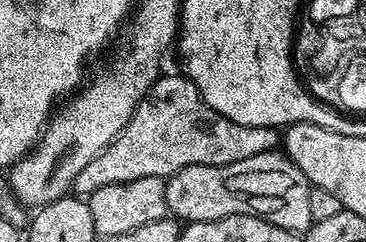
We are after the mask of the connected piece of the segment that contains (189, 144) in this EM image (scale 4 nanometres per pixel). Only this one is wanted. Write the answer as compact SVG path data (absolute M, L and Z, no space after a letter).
M183 73L167 74L149 88L120 135L78 172L74 187L77 195L87 196L111 182L140 180L142 176L167 180L190 164L234 164L281 145L282 134L277 127L234 124L202 100L198 88Z

